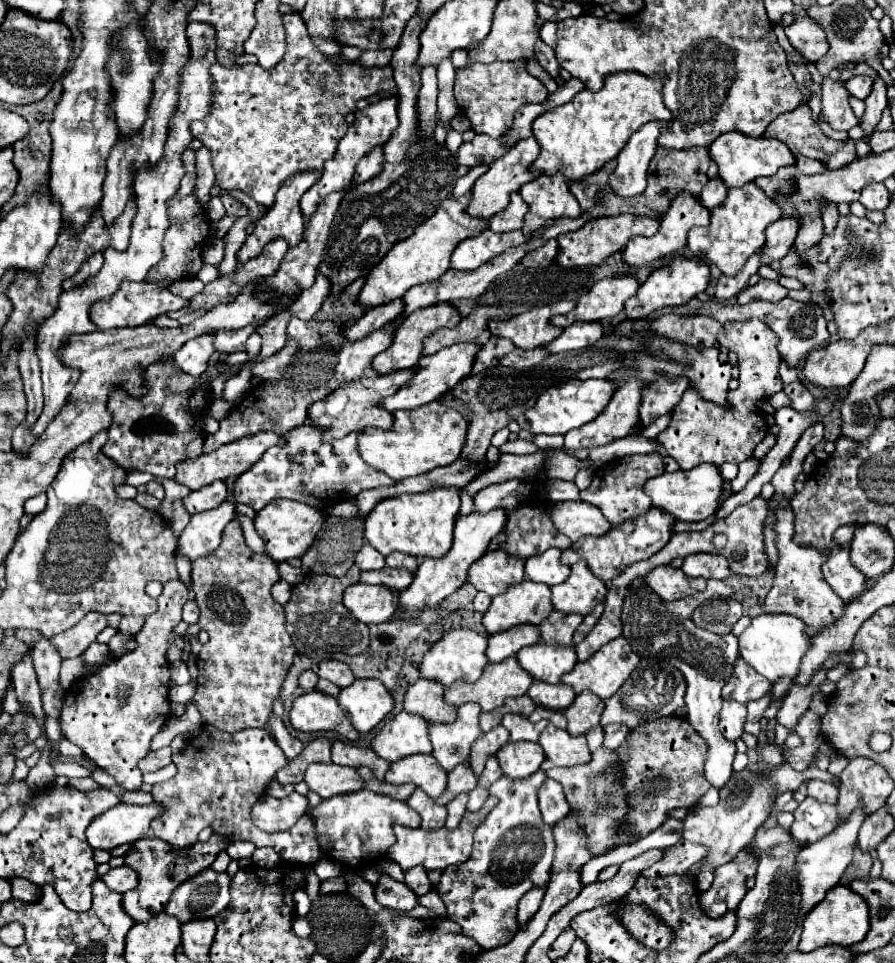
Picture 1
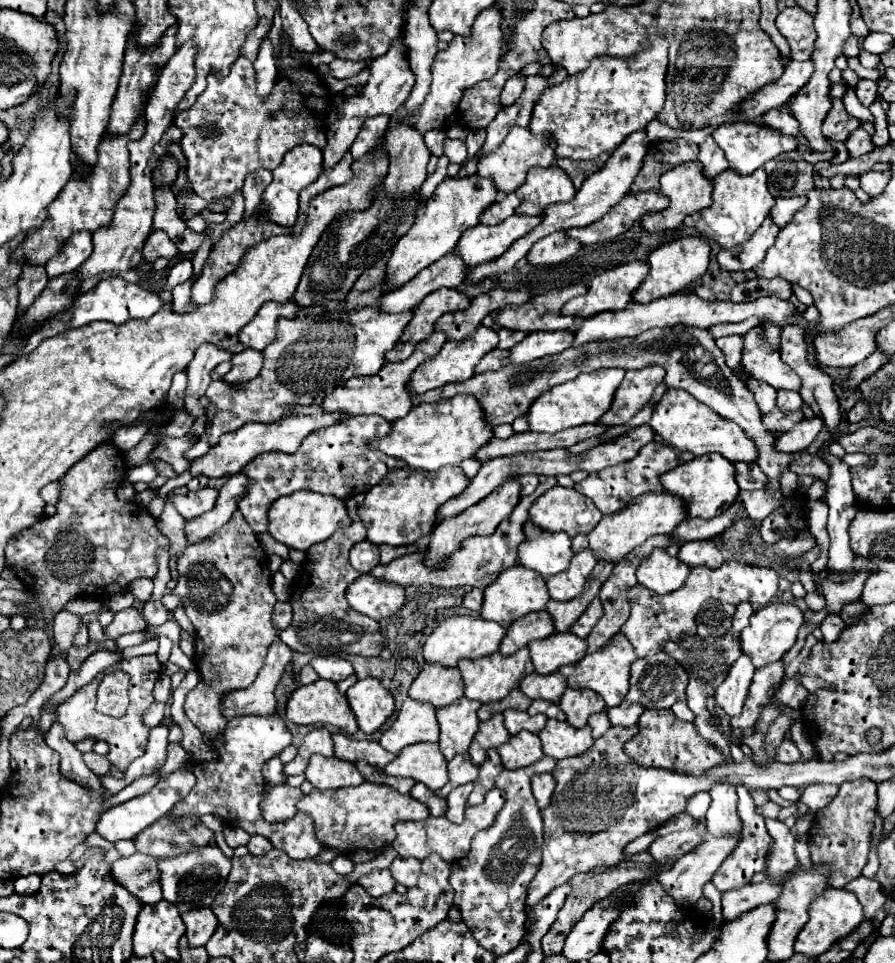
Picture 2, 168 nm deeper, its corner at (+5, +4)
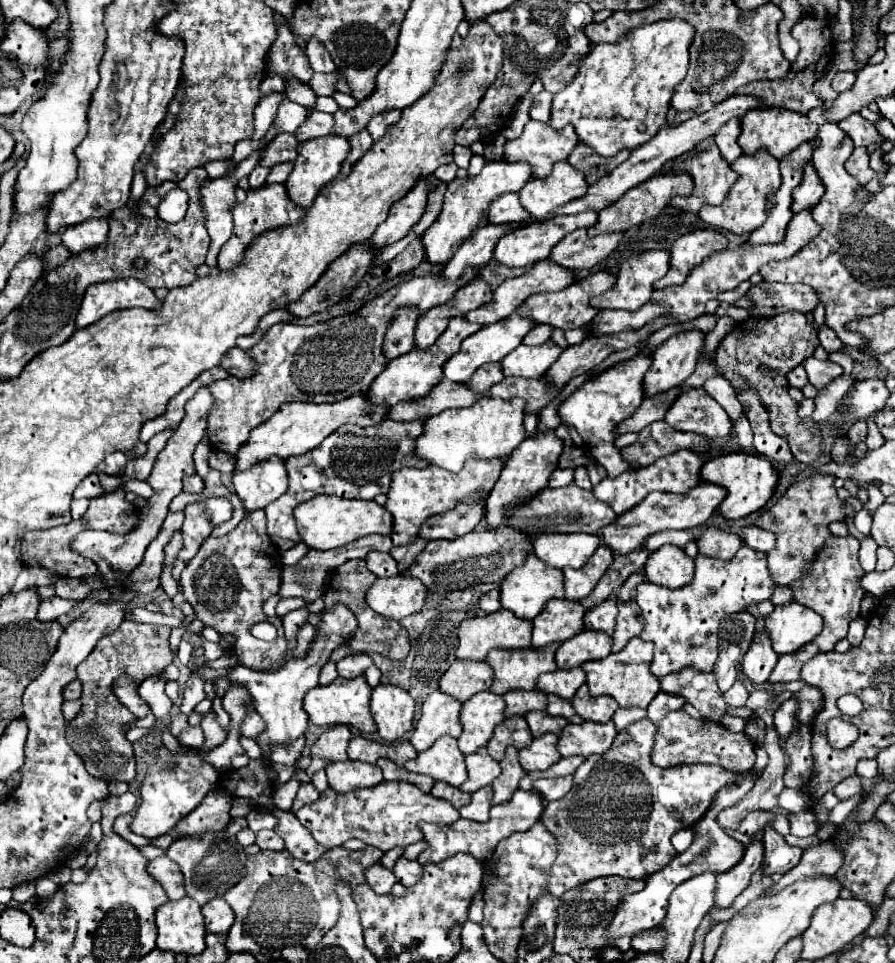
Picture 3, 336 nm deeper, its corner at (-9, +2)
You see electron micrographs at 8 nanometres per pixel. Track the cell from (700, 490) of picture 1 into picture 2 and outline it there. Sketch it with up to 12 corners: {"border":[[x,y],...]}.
{"border":[[720,453],[664,473],[688,517],[712,519],[740,493],[734,463]]}

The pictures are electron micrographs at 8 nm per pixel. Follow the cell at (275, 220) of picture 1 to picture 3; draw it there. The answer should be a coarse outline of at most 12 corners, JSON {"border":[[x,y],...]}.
{"border":[[338,135],[298,147],[288,197],[308,209],[336,179],[350,143]]}

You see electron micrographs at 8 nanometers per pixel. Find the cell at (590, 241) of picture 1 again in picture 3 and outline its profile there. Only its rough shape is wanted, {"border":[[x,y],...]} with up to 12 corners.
{"border":[[654,175],[598,213],[588,233],[624,233],[658,217],[692,179]]}

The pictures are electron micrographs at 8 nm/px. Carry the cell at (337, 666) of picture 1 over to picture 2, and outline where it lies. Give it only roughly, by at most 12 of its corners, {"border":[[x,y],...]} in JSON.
{"border":[[314,657],[310,663],[322,679],[334,683],[354,673],[342,657]]}

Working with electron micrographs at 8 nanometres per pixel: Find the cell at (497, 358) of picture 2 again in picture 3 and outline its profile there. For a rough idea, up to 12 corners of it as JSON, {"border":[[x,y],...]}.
{"border":[[488,363],[466,383],[476,393],[486,393],[504,379],[500,363]]}

